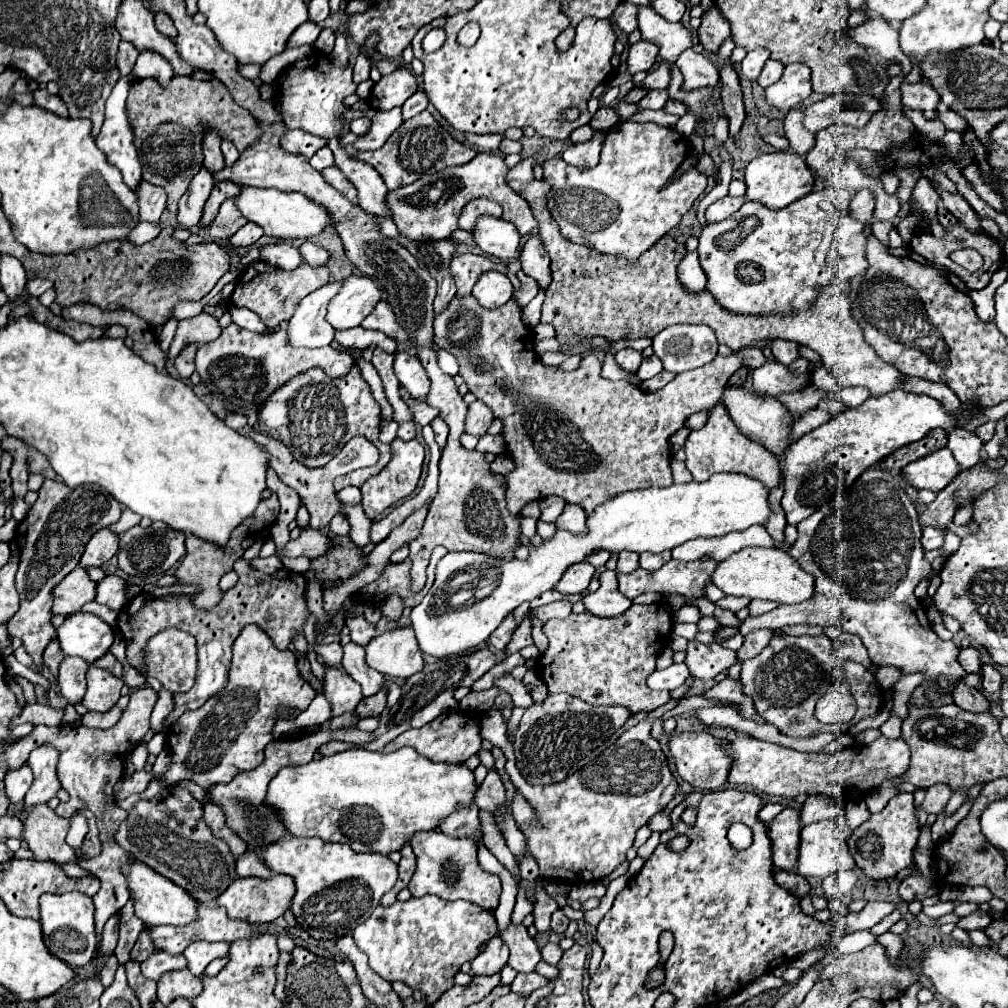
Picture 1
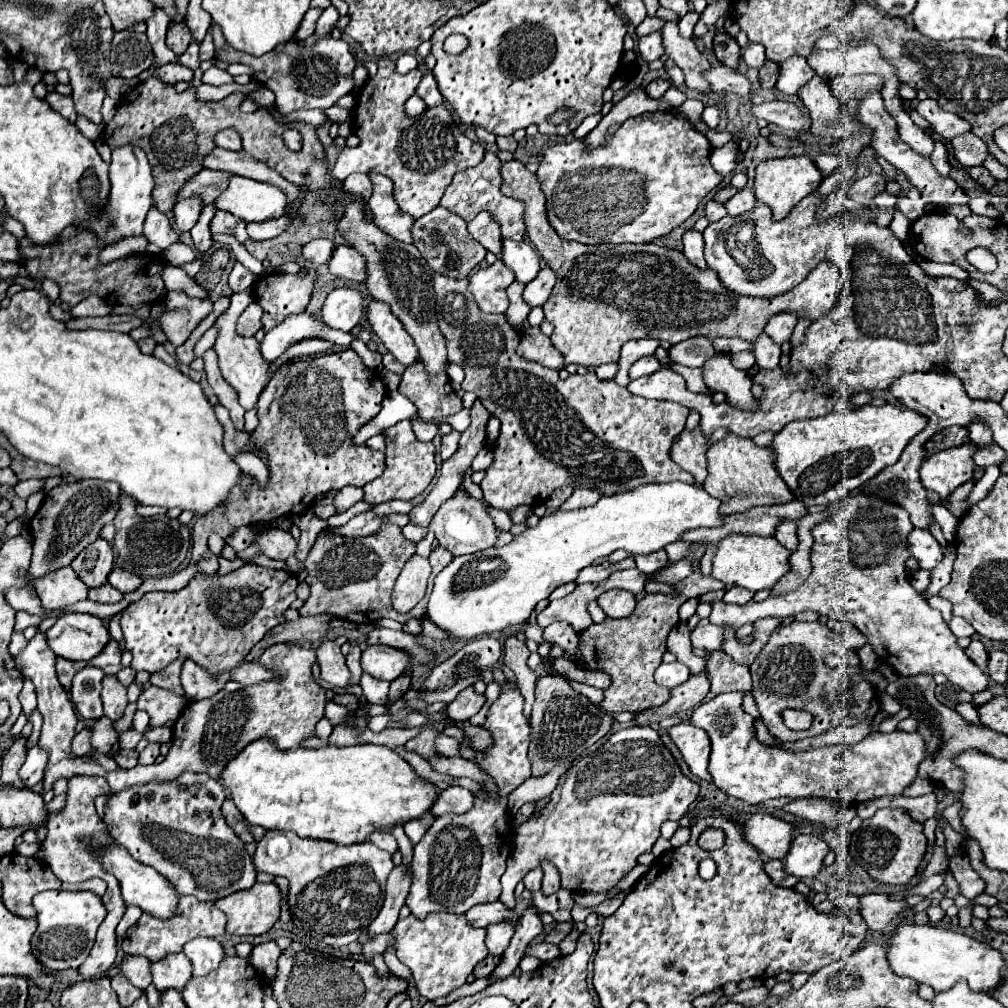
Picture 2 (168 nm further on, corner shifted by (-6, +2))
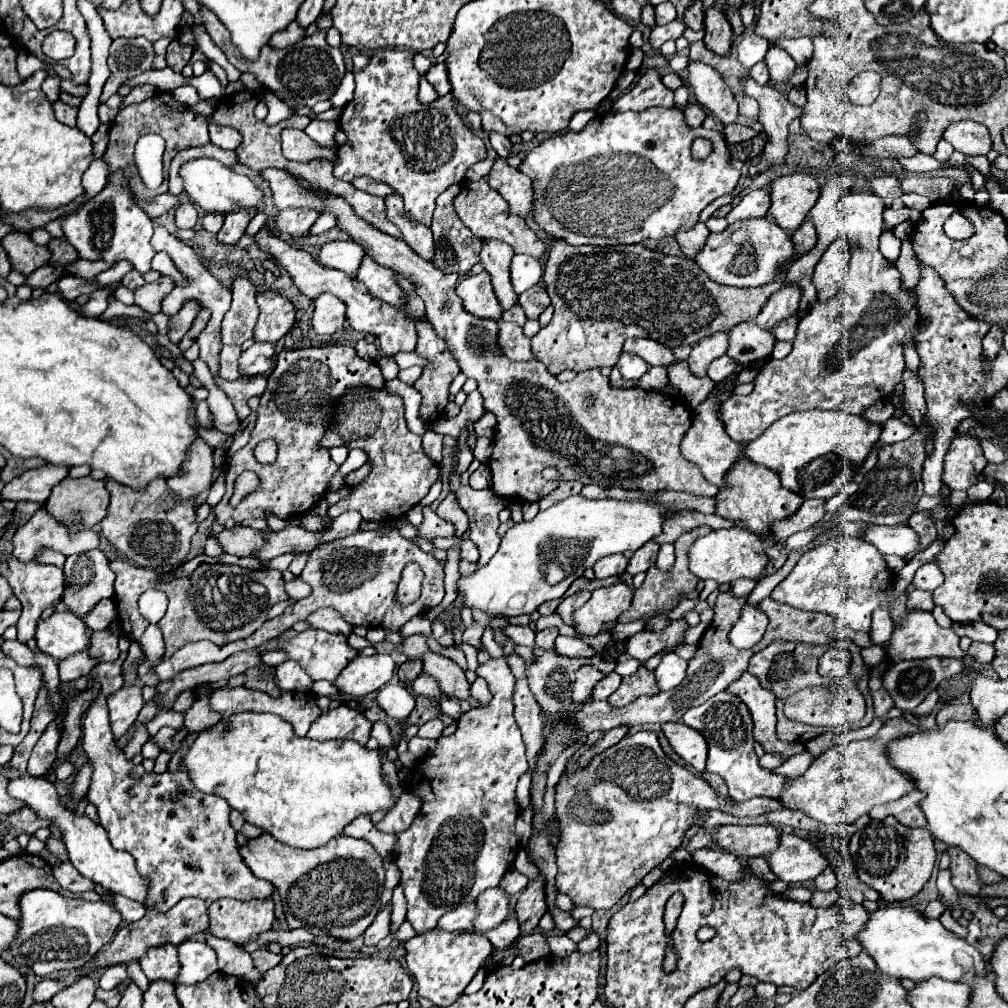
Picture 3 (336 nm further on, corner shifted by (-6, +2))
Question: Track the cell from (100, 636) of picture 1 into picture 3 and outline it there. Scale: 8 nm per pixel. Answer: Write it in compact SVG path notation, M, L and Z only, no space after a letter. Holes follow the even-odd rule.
M54 612L48 620L40 620L36 628L38 648L58 660L84 652L90 632L84 620L72 612Z

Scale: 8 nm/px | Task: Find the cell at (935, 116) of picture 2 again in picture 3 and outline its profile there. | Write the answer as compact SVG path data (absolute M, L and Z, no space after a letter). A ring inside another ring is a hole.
M952 122L952 126L944 130L944 140L954 144L954 150L972 152L972 156L986 154L992 148L986 126L980 126L978 122Z

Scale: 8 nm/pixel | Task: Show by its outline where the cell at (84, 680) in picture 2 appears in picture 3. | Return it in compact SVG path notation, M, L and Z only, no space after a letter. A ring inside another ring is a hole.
M102 692L96 694L96 698L90 702L86 710L82 734L82 748L94 764L88 800L98 808L100 824L108 832L110 844L118 850L130 852L136 860L138 872L150 880L150 892L144 904L146 908L166 912L180 898L186 896L202 898L210 904L218 898L234 898L246 902L252 898L268 898L272 894L272 884L256 878L244 864L238 852L236 830L230 826L230 806L224 798L220 798L218 794L204 794L196 790L186 770L148 774L142 766L134 766L130 760L126 760L124 754L120 754L120 750L116 750L114 736L108 724L106 696Z

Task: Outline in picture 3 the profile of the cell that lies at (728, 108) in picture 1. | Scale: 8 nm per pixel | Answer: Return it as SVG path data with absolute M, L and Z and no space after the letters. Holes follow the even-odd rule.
M710 8L706 10L706 20L704 20L704 44L720 56L728 56L732 52L732 38L734 30L728 24L724 12L720 8Z

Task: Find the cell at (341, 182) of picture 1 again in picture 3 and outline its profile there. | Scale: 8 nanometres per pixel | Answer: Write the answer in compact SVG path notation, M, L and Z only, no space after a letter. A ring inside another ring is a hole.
M368 176L354 178L354 180L352 180L352 186L354 186L354 188L358 188L358 190L368 192L368 194L372 194L372 196L388 196L390 192L394 192L394 190L392 190L388 184L376 182L376 180L368 178Z

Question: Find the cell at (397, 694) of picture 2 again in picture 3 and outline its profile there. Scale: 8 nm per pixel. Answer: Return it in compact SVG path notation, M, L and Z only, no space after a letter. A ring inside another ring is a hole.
M412 658L412 660L406 660L406 662L398 668L398 678L400 678L402 684L410 684L420 672L422 672L422 660Z

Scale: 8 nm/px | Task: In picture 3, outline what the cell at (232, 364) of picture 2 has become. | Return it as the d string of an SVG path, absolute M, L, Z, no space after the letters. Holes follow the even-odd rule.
M224 346L224 348L222 348L222 354L220 354L220 376L222 376L224 380L254 378L254 376L240 374L240 368L238 368L240 354L242 354L242 348L240 348L240 346Z

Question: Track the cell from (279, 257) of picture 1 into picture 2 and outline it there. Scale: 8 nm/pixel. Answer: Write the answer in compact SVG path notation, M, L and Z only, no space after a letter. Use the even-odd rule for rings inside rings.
M312 240L304 246L304 258L312 264L326 264L330 258L332 258L332 252L336 248L336 242L334 240Z

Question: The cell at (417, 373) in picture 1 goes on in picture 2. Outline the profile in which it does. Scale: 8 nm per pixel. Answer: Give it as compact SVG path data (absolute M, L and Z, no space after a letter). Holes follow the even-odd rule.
M368 300L364 316L372 332L382 340L386 350L392 352L398 362L404 362L406 366L410 366L412 362L418 362L418 350L416 350L416 344L412 342L412 336L404 330L402 322L394 318L394 314L384 302Z

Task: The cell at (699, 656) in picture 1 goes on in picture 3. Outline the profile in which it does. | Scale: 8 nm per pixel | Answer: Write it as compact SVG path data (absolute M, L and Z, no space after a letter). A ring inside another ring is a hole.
M744 672L726 690L736 694L748 706L754 720L754 738L764 746L766 752L780 752L784 756L794 756L804 750L804 744L798 744L798 742L788 744L776 738L776 714L774 714L776 698L772 692L764 690L758 684L756 676Z

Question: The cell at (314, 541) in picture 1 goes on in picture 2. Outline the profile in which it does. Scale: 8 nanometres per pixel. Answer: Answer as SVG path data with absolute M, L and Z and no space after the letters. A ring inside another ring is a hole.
M264 528L256 532L252 544L258 546L260 554L266 554L268 558L274 560L286 560L288 556L294 556L298 546L298 542L290 536L290 532L278 528Z

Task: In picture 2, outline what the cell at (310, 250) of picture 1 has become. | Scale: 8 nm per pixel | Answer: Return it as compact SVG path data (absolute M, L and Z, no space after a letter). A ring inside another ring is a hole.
M336 246L336 254L332 254L328 266L336 278L366 282L366 258L352 246Z

